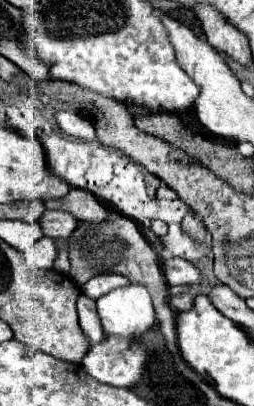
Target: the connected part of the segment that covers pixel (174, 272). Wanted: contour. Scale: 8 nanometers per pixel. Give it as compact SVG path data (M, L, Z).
M168 258L162 262L162 270L166 276L166 282L170 286L174 284L196 284L200 282L200 272L184 258Z

